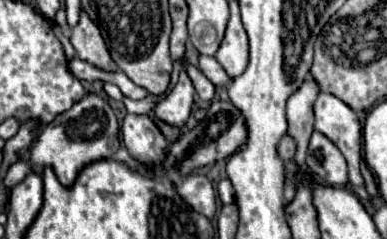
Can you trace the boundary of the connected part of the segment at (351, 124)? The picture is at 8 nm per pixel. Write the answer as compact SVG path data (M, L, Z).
M319 93L313 109L315 109L315 129L319 133L323 133L325 137L329 137L347 159L351 185L363 185L363 177L359 173L359 165L361 165L361 123L357 119L355 111L331 93Z

